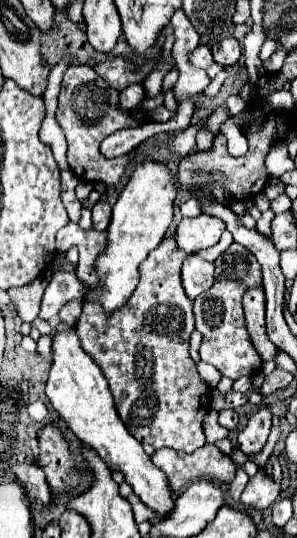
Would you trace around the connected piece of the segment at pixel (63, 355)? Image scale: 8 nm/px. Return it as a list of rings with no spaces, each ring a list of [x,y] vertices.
[[[74,328],[54,332],[52,370],[46,384],[46,396],[52,402],[54,410],[60,414],[60,418],[68,424],[68,428],[82,440],[82,444],[94,448],[110,470],[120,470],[126,476],[126,482],[134,488],[134,494],[148,508],[162,516],[172,510],[174,494],[168,488],[166,474],[152,464],[150,456],[142,450],[142,444],[132,438],[132,434],[120,422],[120,416],[114,408],[112,392],[108,390],[108,382],[100,366],[96,366],[96,362],[92,362],[92,358],[84,354]]]

